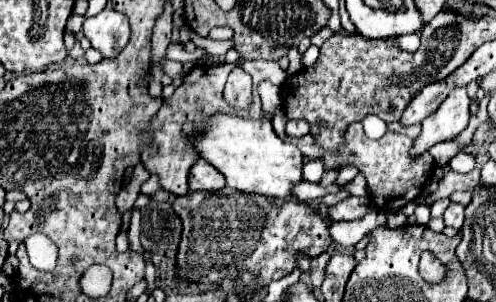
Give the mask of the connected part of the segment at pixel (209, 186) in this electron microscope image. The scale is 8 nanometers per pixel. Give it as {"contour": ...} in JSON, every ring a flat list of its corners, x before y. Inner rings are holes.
{"contour":[[197,160,189,174,189,188,191,190,221,190,225,188,225,176,217,172,207,160]]}

